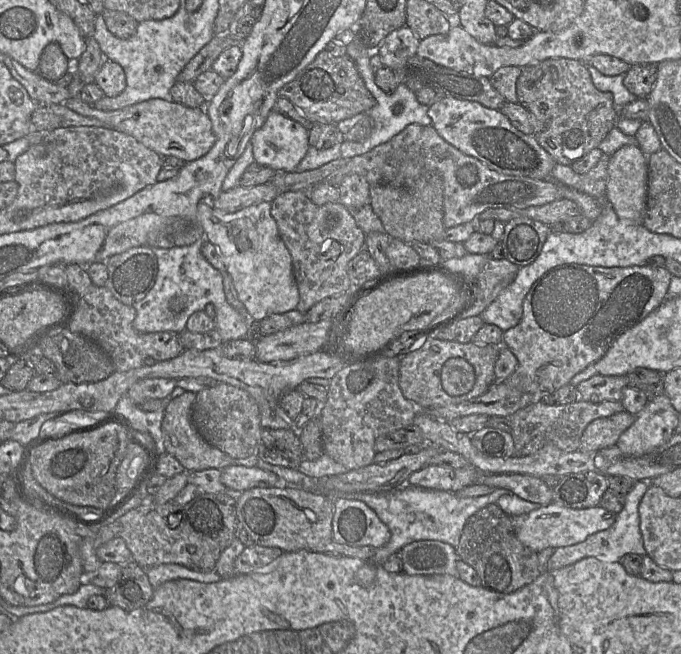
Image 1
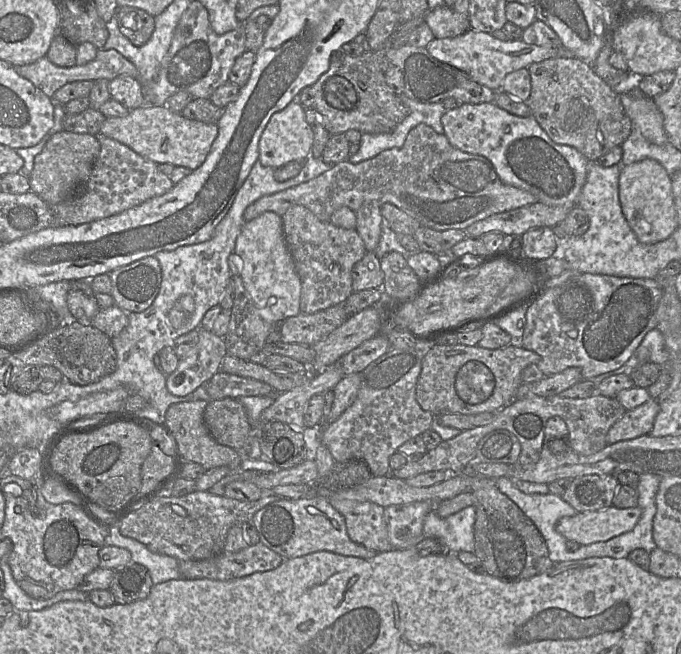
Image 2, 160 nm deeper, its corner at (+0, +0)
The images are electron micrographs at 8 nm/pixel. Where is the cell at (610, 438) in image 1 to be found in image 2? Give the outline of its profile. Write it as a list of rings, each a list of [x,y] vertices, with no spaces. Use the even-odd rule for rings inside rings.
[[[650,398],[644,404],[626,411],[622,418],[609,429],[607,443],[614,444],[649,434],[659,409],[657,399]]]

